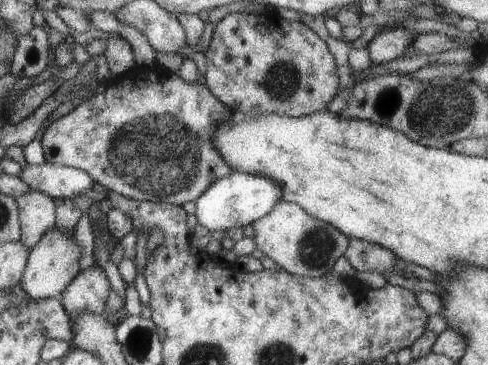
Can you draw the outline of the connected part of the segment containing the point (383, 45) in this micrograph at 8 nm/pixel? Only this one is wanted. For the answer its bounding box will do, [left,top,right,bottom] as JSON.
[368,26,419,65]

